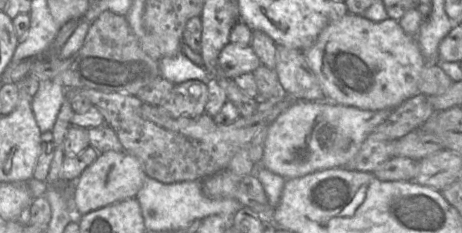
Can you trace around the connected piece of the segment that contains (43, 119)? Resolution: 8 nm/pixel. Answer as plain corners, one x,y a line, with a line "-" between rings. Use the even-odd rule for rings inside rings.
41,80
36,94
30,97
31,109
41,133
52,131
66,97
65,87
57,80

